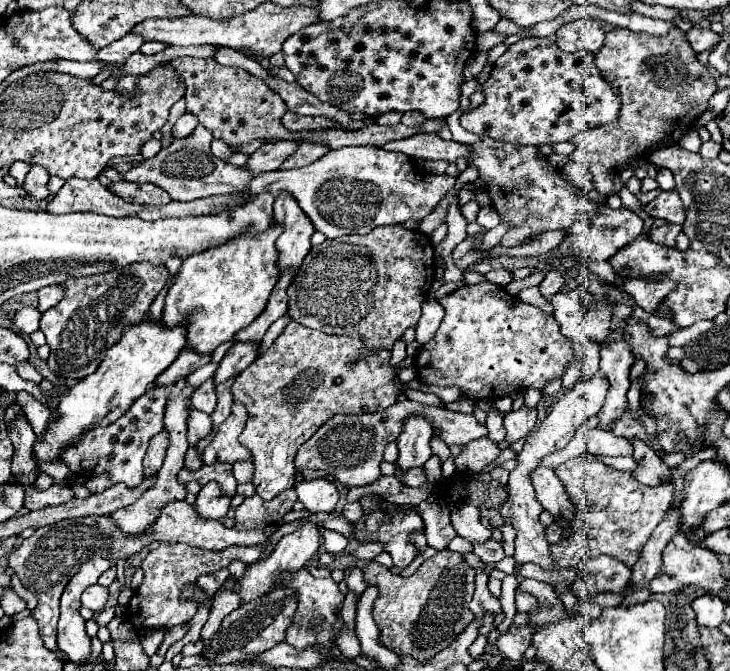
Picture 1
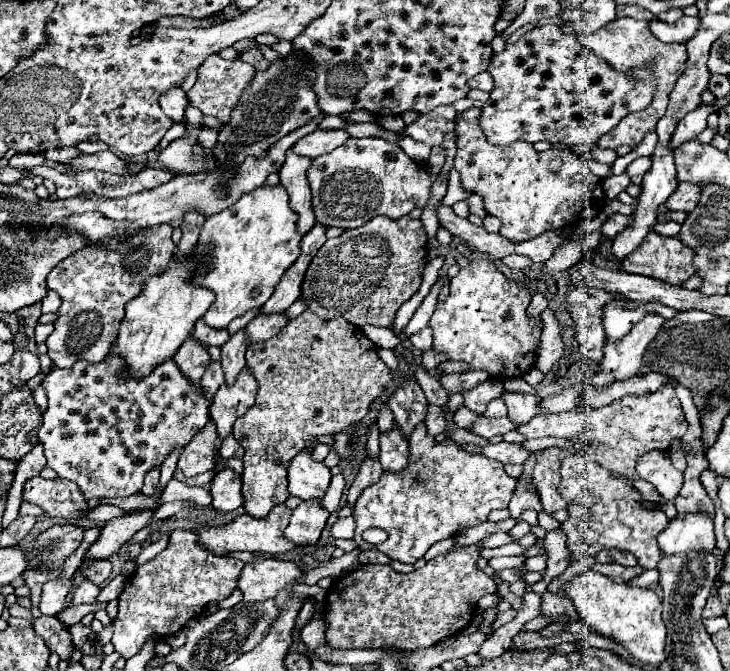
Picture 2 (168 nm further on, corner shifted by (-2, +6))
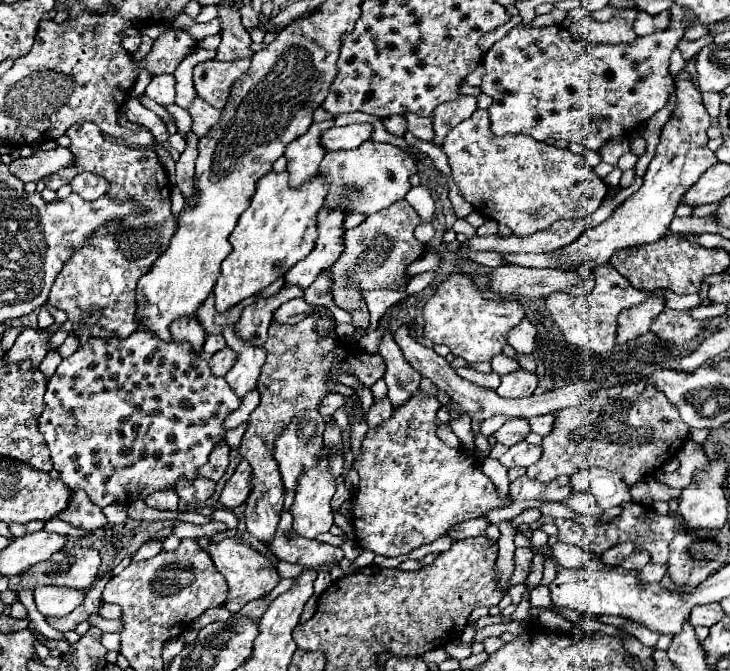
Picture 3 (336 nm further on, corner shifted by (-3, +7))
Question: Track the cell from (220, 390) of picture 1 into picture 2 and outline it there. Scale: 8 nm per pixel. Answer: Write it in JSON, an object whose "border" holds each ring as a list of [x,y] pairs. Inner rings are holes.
{"border":[[[238,330],[236,334],[230,336],[230,340],[222,346],[222,370],[226,374],[226,382],[228,384],[234,384],[238,372],[246,366],[246,360],[244,360],[244,354],[246,354],[246,348],[250,346],[250,340],[246,340],[246,330]]]}

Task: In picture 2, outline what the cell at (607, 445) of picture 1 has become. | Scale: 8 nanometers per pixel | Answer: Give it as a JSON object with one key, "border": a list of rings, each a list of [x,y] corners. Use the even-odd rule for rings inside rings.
{"border":[[[564,412],[564,414],[536,414],[530,422],[518,428],[518,432],[526,438],[570,438],[582,434],[586,428],[586,416],[582,412]]]}

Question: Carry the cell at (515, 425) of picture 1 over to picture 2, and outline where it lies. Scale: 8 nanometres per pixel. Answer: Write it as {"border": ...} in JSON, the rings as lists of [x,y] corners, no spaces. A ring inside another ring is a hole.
{"border":[[[502,392],[502,400],[508,408],[508,418],[522,426],[526,424],[530,418],[534,418],[534,414],[538,414],[538,400],[534,394],[524,394],[524,392]]]}

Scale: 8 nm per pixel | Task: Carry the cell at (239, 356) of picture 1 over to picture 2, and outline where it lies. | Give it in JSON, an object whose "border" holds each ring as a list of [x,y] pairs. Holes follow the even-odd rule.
{"border":[[[262,312],[246,326],[246,332],[248,332],[248,338],[252,342],[264,342],[272,336],[276,336],[286,324],[288,324],[288,316],[286,312],[280,312],[280,314],[270,314],[270,316],[262,316]]]}

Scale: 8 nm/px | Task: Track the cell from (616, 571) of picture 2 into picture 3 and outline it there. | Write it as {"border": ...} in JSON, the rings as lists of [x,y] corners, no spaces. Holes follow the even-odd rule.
{"border":[[[647,563],[641,571],[637,571],[637,579],[643,581],[643,583],[655,583],[655,581],[661,581],[663,575],[665,575],[665,565],[653,565],[653,563]]]}

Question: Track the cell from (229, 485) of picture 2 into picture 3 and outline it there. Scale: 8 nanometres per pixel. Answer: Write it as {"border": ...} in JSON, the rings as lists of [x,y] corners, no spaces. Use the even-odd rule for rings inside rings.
{"border":[[[241,461],[235,473],[231,475],[231,479],[225,483],[219,495],[219,505],[223,505],[225,509],[235,509],[243,505],[245,499],[249,497],[249,475],[251,475],[249,463]]]}

